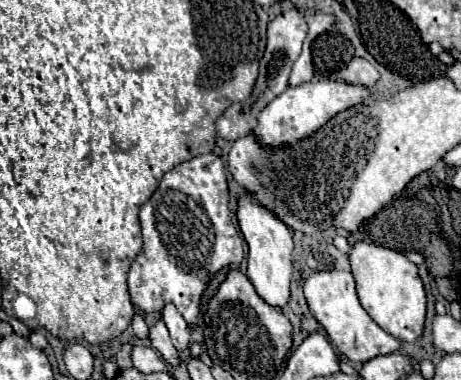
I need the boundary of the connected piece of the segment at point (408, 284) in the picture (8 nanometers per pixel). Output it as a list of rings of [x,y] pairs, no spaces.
[[[355,243],[349,255],[351,273],[357,283],[357,295],[363,309],[371,315],[371,319],[401,341],[415,343],[419,341],[425,325],[425,289],[421,277],[417,275],[417,265],[411,263],[403,253],[375,245],[375,243]]]

